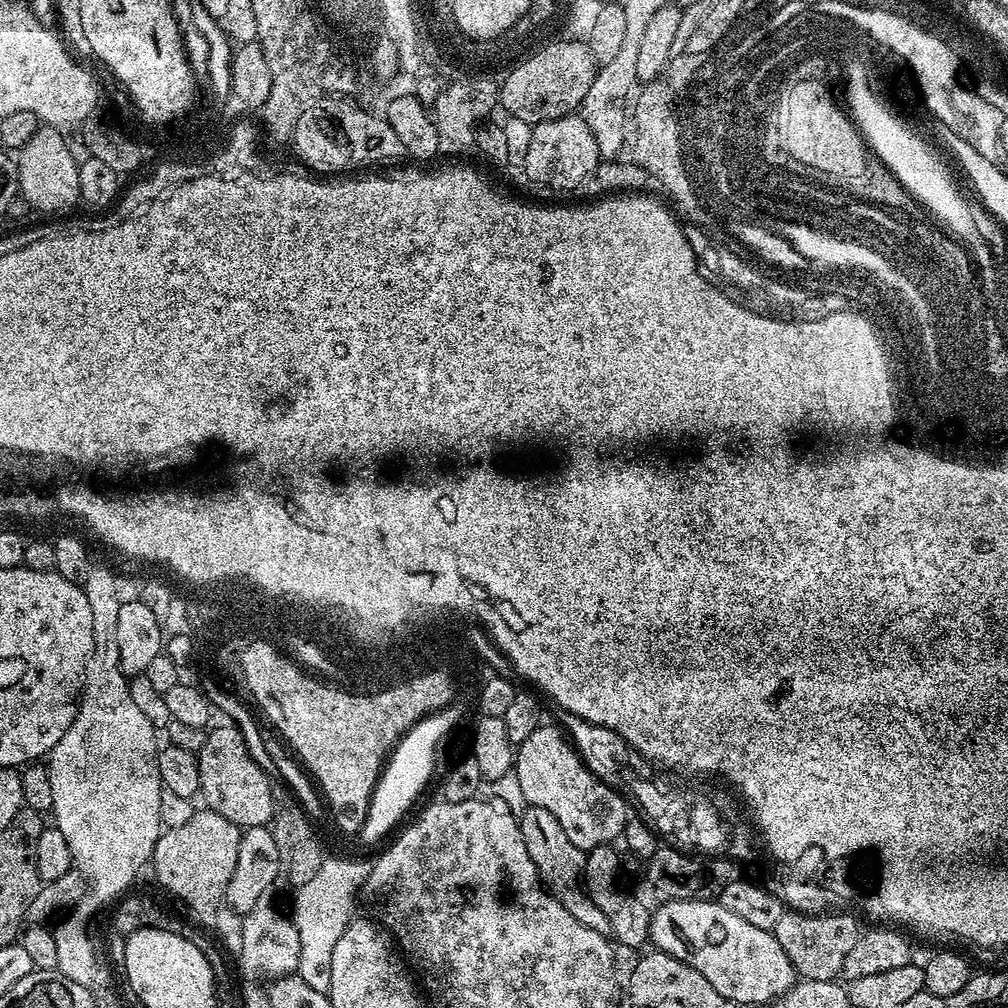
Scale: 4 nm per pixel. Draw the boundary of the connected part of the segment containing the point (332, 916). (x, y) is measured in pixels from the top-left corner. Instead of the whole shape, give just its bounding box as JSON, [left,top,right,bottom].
[290,856,369,992]

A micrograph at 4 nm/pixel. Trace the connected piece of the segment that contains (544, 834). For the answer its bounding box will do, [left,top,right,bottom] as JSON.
[518,807,610,936]

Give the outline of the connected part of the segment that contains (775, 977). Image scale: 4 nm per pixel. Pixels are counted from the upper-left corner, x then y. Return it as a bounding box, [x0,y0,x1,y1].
[648,899,798,1006]

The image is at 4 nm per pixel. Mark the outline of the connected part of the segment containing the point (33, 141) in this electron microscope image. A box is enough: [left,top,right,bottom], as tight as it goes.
[15,126,80,213]

